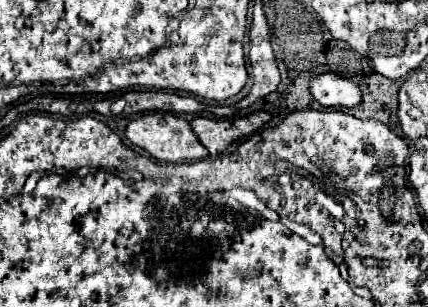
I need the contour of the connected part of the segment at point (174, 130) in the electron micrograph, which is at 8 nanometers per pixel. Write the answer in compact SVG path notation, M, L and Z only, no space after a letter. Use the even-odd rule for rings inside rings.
M146 114L134 118L126 128L126 138L134 144L144 148L150 156L154 156L160 162L182 162L182 160L202 160L208 158L208 150L202 146L202 142L192 132L192 126L188 120L174 116L174 114Z

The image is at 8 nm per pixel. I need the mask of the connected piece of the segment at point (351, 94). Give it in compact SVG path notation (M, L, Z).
M320 74L312 80L310 92L314 100L318 100L326 108L338 108L338 110L352 110L362 102L360 88L336 74Z

